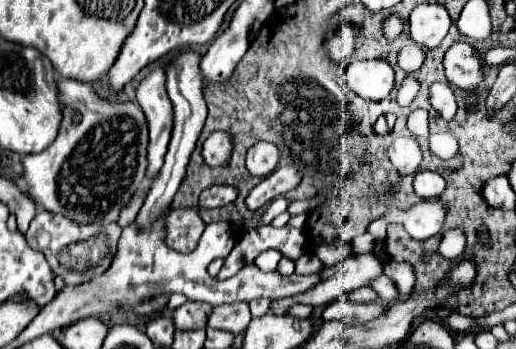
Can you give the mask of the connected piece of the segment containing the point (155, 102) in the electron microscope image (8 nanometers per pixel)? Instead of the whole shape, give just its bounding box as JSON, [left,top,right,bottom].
[137,68,173,178]

